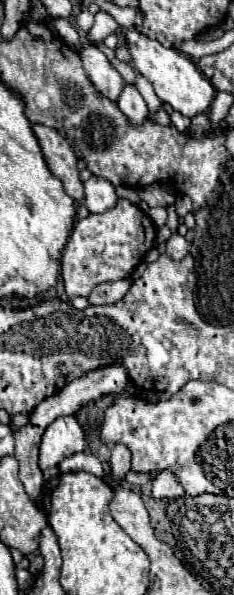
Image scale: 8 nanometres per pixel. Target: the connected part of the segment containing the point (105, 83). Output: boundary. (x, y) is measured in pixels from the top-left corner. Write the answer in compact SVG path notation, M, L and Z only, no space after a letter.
M85 46L81 50L81 60L87 76L95 84L95 88L109 98L111 102L119 100L119 94L125 88L125 80L121 74L111 66L111 62L105 58L105 54L97 46Z

